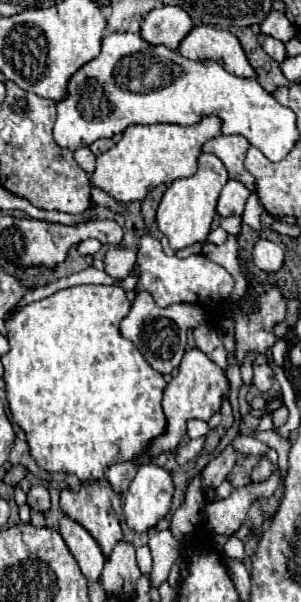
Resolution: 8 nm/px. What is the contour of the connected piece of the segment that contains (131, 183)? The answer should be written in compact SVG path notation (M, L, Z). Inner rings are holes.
M215 116L193 126L131 126L123 132L123 138L111 150L97 158L97 166L89 176L89 184L101 188L117 202L143 200L159 184L171 184L173 180L193 176L197 170L197 156L201 154L201 146L219 134L219 120L215 120Z

